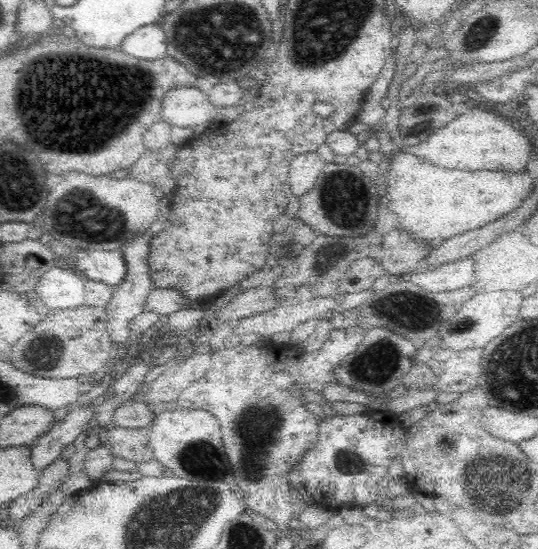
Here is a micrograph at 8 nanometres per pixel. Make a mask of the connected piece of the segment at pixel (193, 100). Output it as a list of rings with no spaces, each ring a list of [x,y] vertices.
[[[194,86],[174,88],[164,100],[162,118],[168,124],[182,128],[206,124],[216,118],[216,108],[208,102],[208,98],[207,93],[202,94],[202,91]]]

